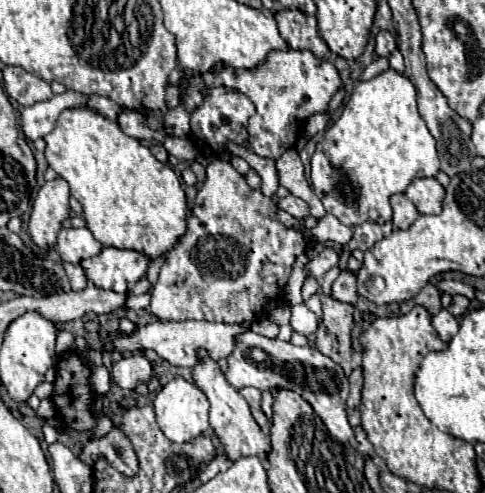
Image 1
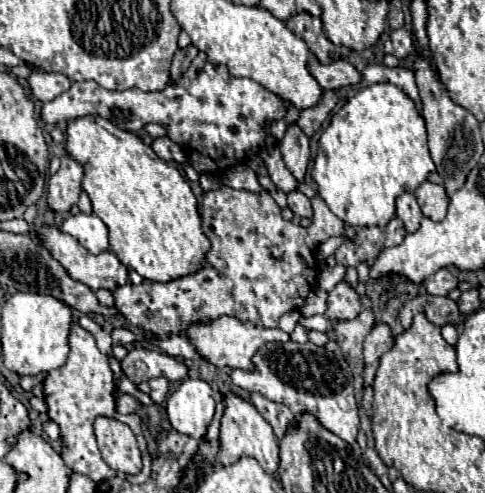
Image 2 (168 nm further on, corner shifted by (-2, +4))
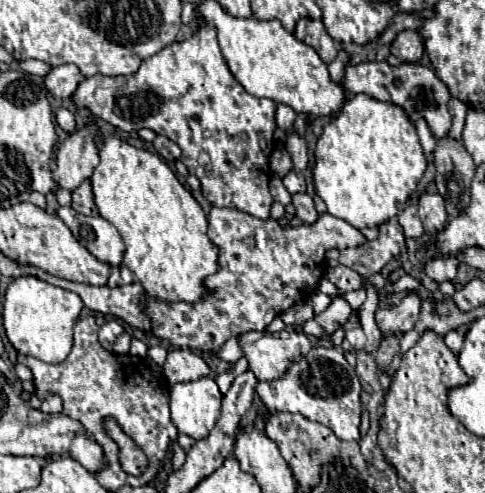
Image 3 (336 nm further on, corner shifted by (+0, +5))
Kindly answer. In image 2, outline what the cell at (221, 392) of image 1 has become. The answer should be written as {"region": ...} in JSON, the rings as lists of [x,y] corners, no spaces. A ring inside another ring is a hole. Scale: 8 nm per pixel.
{"region":[[[226,392],[222,396],[222,404],[224,404],[224,414],[220,420],[220,450],[216,454],[216,462],[212,468],[216,470],[220,466],[230,466],[232,462],[236,462],[242,456],[252,456],[260,462],[260,466],[264,466],[264,470],[268,470],[270,474],[276,474],[278,438],[274,436],[272,426],[262,418],[262,414],[256,410],[256,406],[252,402],[246,402],[238,394]]]}

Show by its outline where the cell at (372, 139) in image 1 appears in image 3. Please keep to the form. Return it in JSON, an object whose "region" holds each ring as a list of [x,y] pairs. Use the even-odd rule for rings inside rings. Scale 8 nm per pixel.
{"region":[[[354,95],[324,127],[316,143],[314,185],[328,213],[356,229],[378,227],[402,213],[426,171],[414,125],[396,105]]]}

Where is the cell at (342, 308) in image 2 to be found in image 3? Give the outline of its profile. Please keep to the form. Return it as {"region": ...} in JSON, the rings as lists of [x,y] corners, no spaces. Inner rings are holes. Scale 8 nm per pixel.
{"region":[[[336,297],[326,311],[316,315],[316,323],[324,329],[324,335],[332,335],[338,327],[342,327],[352,315],[352,309],[344,297]]]}

